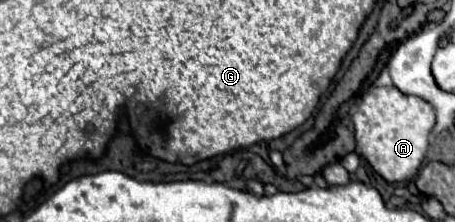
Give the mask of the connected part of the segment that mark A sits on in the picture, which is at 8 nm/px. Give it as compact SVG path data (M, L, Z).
M371 87L369 93L363 95L361 105L353 115L353 125L355 125L357 149L369 161L373 171L389 183L399 183L399 181L411 179L417 173L419 165L423 163L429 147L429 135L431 135L431 129L435 127L435 111L429 101L417 95L405 95L397 87Z

